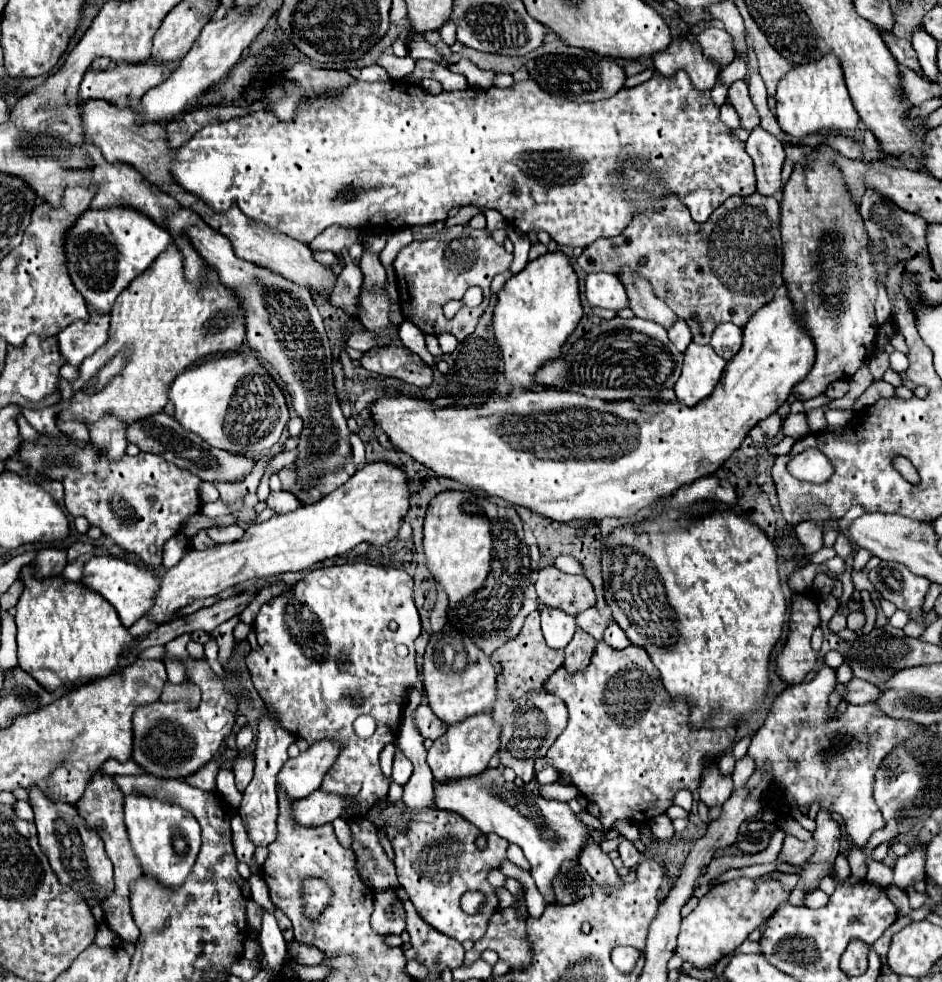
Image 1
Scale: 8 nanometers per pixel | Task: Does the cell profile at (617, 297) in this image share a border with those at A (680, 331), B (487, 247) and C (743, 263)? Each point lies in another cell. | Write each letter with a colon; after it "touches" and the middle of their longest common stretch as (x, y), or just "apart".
A: apart
B: apart
C: touches (603, 271)

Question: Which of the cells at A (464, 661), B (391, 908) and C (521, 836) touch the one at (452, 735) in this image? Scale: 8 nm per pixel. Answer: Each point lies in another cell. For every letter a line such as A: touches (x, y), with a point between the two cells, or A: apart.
A: touches (470, 716)
B: apart
C: touches (460, 777)

